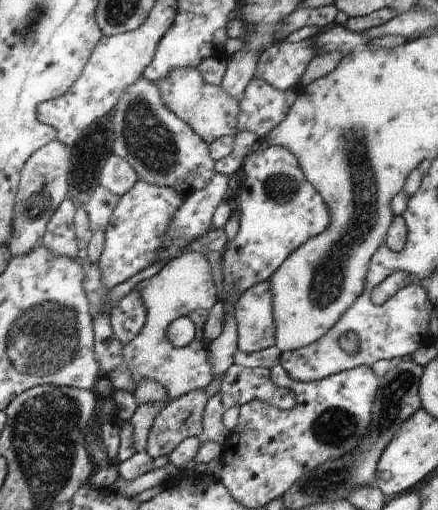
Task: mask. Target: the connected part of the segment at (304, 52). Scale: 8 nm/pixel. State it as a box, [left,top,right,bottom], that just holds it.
[255,38,315,91]

